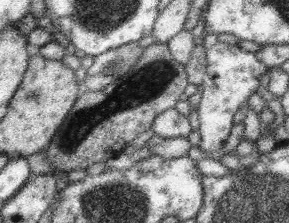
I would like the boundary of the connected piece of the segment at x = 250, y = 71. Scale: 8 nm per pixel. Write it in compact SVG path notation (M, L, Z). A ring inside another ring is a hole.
M214 34L203 36L202 46L206 56L206 66L204 78L200 84L202 86L200 102L196 106L200 135L197 147L205 152L208 158L219 160L221 155L225 154L222 148L234 125L232 118L235 112L242 104L246 104L252 93L256 93L256 88L259 86L258 78L268 70L268 67L254 57L254 52L244 52L237 45L228 46L218 42Z

